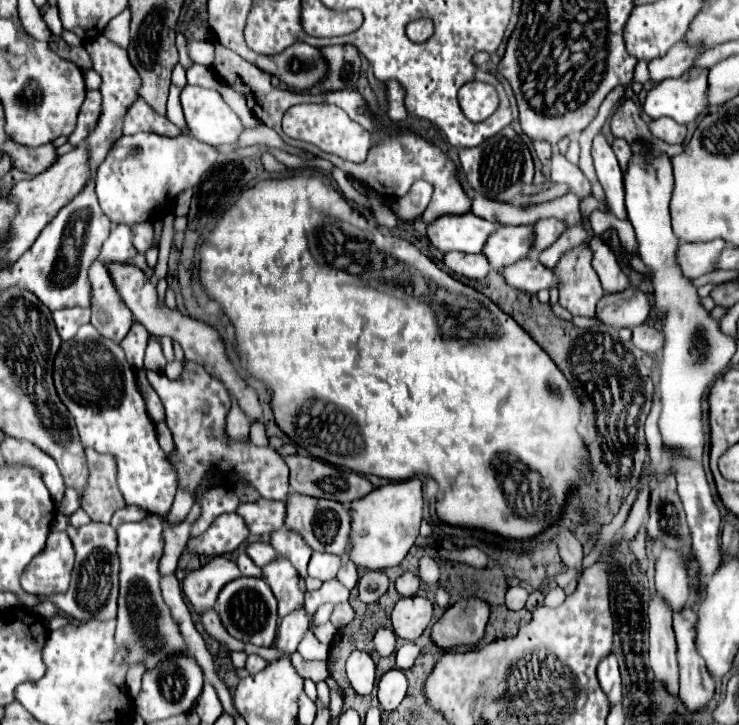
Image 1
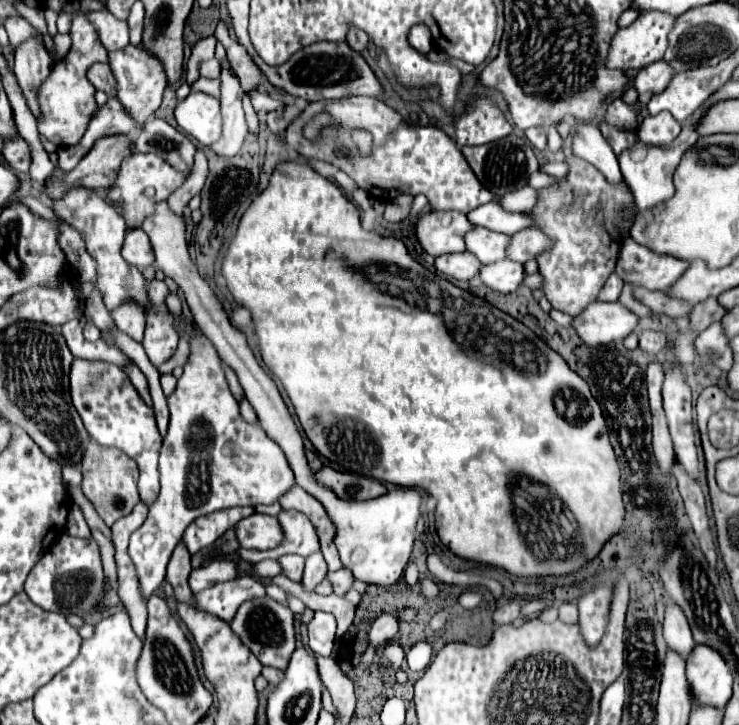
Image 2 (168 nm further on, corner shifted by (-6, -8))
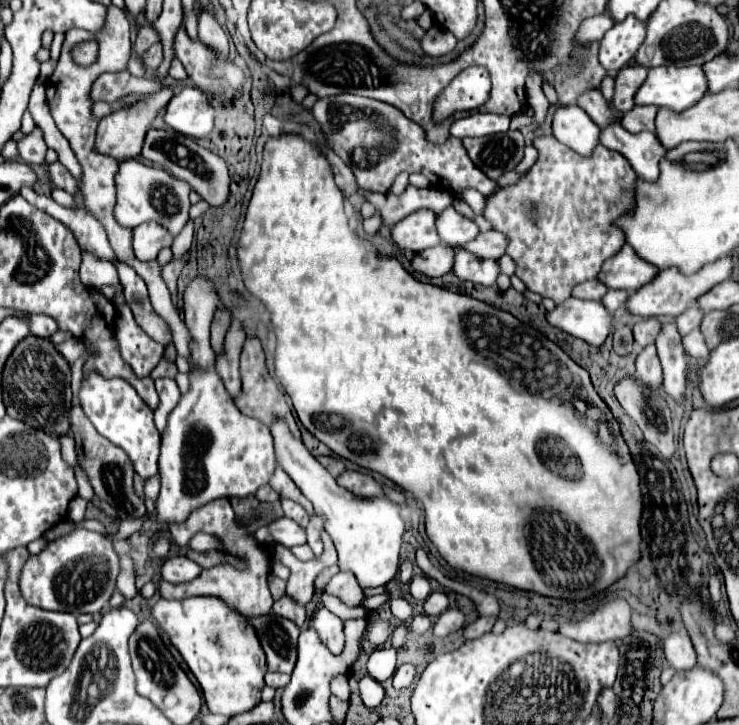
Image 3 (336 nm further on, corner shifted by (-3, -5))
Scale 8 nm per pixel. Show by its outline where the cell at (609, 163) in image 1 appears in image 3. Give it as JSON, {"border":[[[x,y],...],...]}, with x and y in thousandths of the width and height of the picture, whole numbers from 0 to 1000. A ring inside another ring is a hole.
{"border":[[[756,146],[748,160],[748,188],[786,215],[800,215],[811,201],[813,177],[783,146]]]}

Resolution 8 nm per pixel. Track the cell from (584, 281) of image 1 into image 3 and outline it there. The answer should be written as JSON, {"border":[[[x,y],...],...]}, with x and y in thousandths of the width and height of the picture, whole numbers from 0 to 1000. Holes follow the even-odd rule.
{"border":[[[729,188],[721,193],[721,201],[729,207],[727,226],[697,254],[675,259],[670,270],[659,273],[656,298],[664,303],[667,317],[675,317],[689,326],[686,350],[700,361],[697,378],[719,403],[746,411],[751,419],[773,411],[773,403],[781,392],[802,386],[811,381],[819,359],[832,353],[846,337],[843,317],[832,309],[840,298],[848,298],[859,287],[859,259],[862,243],[832,210],[821,204],[805,204],[805,215],[789,218],[773,204],[754,196],[748,188]]]}

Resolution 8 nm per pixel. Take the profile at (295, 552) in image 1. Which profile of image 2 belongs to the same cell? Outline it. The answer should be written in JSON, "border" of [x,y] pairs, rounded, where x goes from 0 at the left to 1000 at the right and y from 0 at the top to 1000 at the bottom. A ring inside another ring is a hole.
{"border":[[[382,702],[376,710],[376,719],[382,721],[382,730],[387,738],[387,743],[376,754],[360,757],[360,760],[322,754],[319,766],[330,774],[349,777],[355,771],[379,771],[382,766],[390,766],[390,763],[403,763],[409,768],[417,768],[419,763],[433,757],[425,724],[419,721],[419,716],[414,716],[414,710],[409,710],[406,705],[384,705]]]}

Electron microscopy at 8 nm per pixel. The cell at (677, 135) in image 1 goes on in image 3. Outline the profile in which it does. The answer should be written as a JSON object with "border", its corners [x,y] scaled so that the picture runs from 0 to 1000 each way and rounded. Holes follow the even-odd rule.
{"border":[[[859,146],[854,154],[848,154],[843,163],[840,163],[840,171],[846,179],[862,185],[862,182],[870,182],[870,179],[878,179],[878,182],[886,182],[886,160],[889,160],[889,152],[886,146]]]}

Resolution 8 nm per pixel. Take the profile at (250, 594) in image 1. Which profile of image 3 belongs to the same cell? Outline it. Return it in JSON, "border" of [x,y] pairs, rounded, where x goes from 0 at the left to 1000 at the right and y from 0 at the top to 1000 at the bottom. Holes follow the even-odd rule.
{"border":[[[372,844],[337,850],[334,858],[353,886],[364,924],[394,930],[402,910],[405,863]]]}

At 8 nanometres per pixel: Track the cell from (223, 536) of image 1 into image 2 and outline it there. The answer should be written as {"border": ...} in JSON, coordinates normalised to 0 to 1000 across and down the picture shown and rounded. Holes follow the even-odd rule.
{"border":[[[341,708],[319,724],[319,738],[327,754],[338,757],[368,757],[382,749],[382,727],[373,713]]]}

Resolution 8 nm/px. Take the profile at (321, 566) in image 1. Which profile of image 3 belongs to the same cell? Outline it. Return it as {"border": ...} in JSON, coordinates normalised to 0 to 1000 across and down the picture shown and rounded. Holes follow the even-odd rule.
{"border":[[[459,789],[459,792],[453,792],[445,800],[440,817],[448,819],[448,822],[456,822],[470,836],[486,836],[488,828],[491,828],[491,814],[488,814],[488,808],[486,808],[486,803],[483,803],[478,789]]]}

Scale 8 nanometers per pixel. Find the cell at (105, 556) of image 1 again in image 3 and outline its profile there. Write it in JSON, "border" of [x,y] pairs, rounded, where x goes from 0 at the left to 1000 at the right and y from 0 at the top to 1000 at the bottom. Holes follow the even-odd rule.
{"border":[[[101,684],[99,690],[96,690],[96,695],[93,695],[93,717],[99,717],[99,720],[112,720],[115,717],[115,698],[118,698],[118,692],[112,690],[112,687],[107,687],[107,684]]]}

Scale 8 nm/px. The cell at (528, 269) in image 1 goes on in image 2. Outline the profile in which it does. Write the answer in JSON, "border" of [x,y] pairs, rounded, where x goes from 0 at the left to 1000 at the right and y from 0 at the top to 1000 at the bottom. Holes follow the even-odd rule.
{"border":[[[679,357],[674,363],[652,366],[652,374],[647,377],[647,382],[658,396],[674,404],[690,404],[690,401],[698,401],[701,393],[706,390],[709,371],[706,371],[706,363]]]}

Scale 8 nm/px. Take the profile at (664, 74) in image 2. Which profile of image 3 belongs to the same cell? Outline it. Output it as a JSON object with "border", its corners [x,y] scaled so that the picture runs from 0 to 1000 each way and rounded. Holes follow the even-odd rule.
{"border":[[[857,88],[848,94],[840,94],[840,99],[832,108],[832,135],[829,135],[829,146],[838,154],[851,154],[859,146],[859,130],[867,121],[870,110],[876,110],[878,94]]]}

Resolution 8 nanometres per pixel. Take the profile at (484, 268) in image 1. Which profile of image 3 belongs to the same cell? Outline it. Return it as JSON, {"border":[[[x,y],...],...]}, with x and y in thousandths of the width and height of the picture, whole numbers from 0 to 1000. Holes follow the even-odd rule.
{"border":[[[594,337],[589,342],[578,342],[559,356],[559,370],[581,383],[602,381],[613,372],[616,364],[616,345],[610,339]]]}

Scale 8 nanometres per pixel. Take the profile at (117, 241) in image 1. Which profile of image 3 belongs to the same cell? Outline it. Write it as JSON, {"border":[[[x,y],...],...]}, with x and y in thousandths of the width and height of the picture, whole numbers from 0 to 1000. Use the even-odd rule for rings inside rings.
{"border":[[[196,306],[185,314],[180,314],[180,348],[188,359],[210,359],[215,345],[223,339],[231,339],[231,326],[215,314],[210,306]]]}

